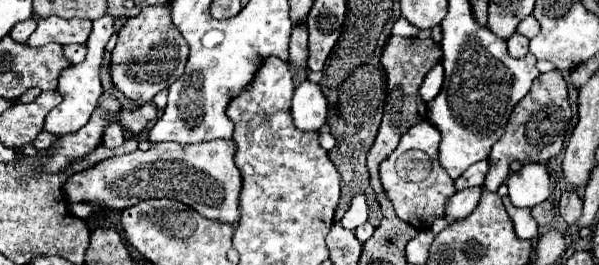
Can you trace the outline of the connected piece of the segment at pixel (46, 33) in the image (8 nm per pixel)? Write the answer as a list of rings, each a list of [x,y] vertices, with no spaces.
[[[46,17],[38,19],[36,31],[30,35],[28,45],[42,47],[46,43],[86,43],[88,35],[92,31],[92,21],[88,19],[62,19],[62,17]]]

